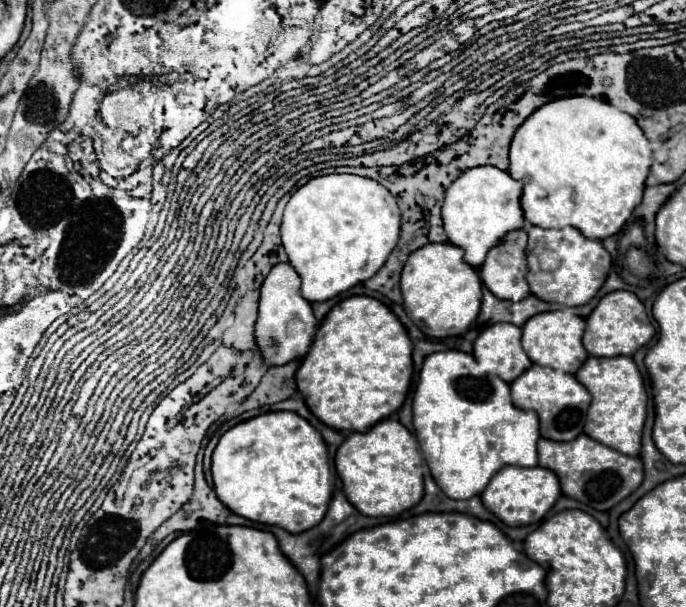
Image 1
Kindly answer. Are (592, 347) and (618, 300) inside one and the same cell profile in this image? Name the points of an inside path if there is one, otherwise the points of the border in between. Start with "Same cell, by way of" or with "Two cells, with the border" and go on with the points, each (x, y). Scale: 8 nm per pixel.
Same cell, by way of (605, 323)

